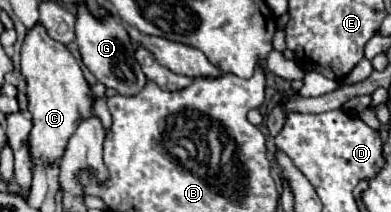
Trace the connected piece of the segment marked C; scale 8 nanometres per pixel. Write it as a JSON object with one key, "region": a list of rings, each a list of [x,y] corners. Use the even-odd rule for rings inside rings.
{"region":[[[36,23],[26,33],[22,45],[22,75],[26,77],[28,109],[32,113],[34,123],[28,137],[30,153],[32,157],[42,157],[44,163],[54,163],[62,157],[64,147],[72,131],[76,131],[80,119],[94,113],[92,111],[94,97],[90,97],[90,87],[68,47],[48,37],[42,23]]]}

